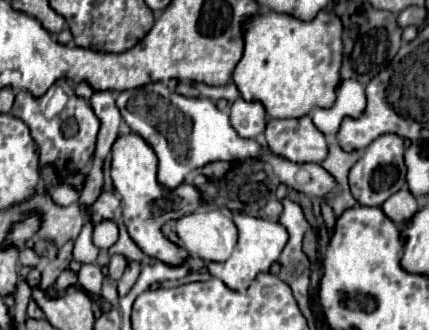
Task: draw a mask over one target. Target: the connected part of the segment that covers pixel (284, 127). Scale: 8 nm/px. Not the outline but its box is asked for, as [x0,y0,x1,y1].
[266,115,328,163]

